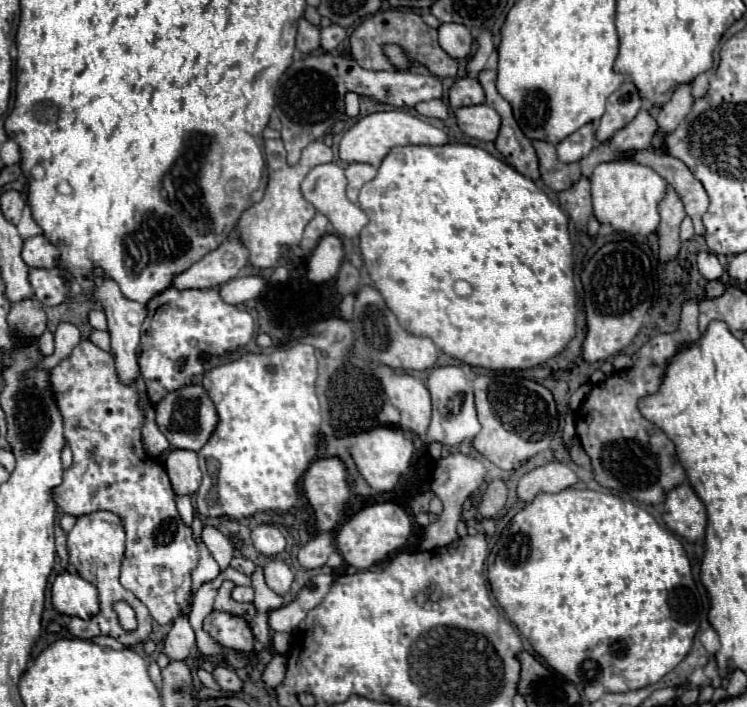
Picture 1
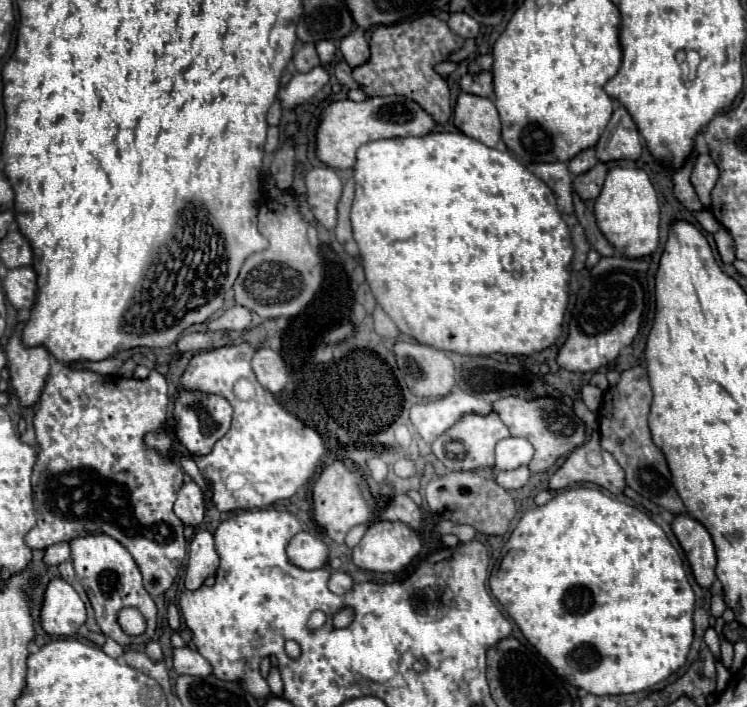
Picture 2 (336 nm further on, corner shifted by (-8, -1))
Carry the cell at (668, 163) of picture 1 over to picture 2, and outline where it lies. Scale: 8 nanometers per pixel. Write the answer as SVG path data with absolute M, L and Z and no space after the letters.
M705 149L699 151L695 167L691 171L691 183L705 207L709 207L709 203L711 203L711 191L713 191L717 179L719 179L719 169L713 163L711 155Z

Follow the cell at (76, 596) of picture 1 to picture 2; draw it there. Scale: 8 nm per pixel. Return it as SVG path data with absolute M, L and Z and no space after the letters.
M55 577L49 581L43 605L41 605L41 627L49 635L69 637L85 623L85 605L77 591L63 579Z

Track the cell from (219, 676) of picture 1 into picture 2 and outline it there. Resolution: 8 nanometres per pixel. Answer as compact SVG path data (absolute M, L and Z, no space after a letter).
M189 647L173 649L173 669L179 675L209 675L211 665L195 651Z

